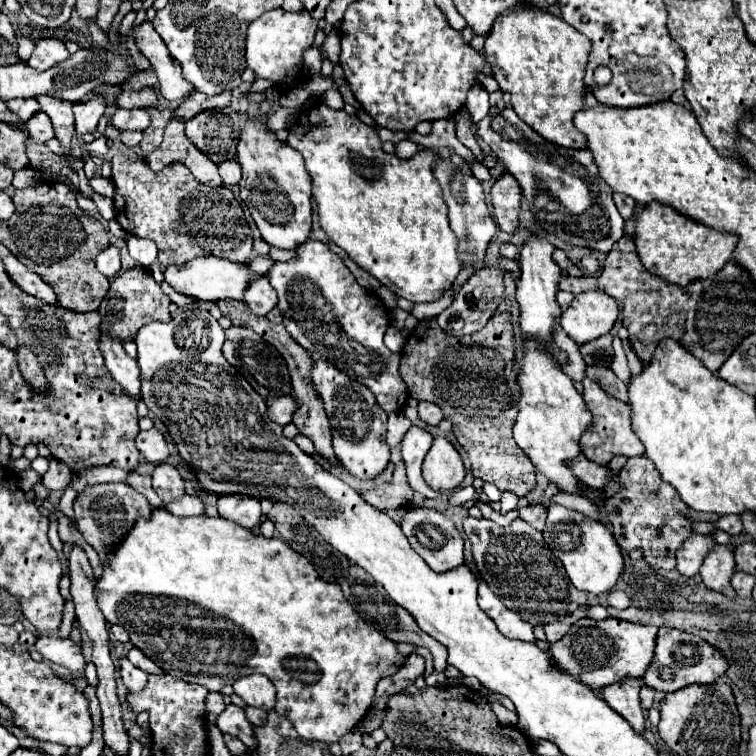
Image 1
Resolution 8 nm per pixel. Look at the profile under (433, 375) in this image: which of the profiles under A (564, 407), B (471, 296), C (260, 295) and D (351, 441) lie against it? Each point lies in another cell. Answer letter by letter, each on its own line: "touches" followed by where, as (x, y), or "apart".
A: touches (515, 422)
B: touches (463, 335)
C: apart
D: apart

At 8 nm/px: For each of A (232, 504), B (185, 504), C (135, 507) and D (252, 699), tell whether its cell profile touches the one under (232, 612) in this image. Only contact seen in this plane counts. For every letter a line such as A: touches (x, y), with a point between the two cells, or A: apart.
A: touches (234, 522)
B: touches (180, 515)
C: touches (127, 534)
D: touches (268, 678)

